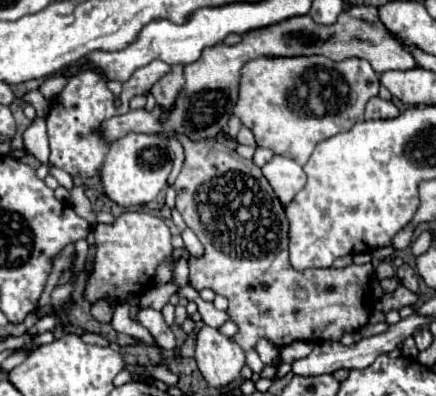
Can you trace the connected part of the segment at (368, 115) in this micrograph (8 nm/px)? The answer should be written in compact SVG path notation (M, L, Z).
M371 97L365 107L365 119L389 119L395 115L399 115L399 109L393 105L393 101L381 97Z

